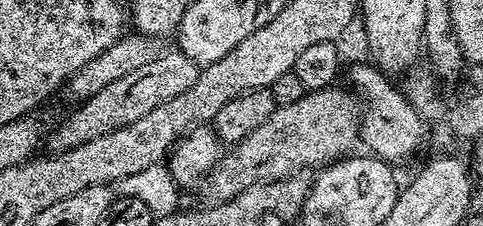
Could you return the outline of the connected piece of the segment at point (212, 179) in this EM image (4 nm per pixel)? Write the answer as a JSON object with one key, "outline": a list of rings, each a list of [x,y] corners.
{"outline":[[[322,87],[317,92],[306,92],[305,97],[294,106],[278,108],[277,112],[271,115],[271,119],[267,119],[267,123],[263,123],[263,127],[248,134],[243,144],[236,146],[230,152],[231,155],[226,154],[218,162],[213,172],[208,174],[202,188],[204,197],[209,201],[207,203],[211,205],[225,204],[257,186],[287,181],[306,172],[305,169],[313,169],[319,165],[328,167],[342,160],[346,155],[354,152],[353,144],[355,146],[358,144],[361,136],[362,116],[362,110],[352,92],[344,93],[341,89],[328,89],[328,87]]]}

